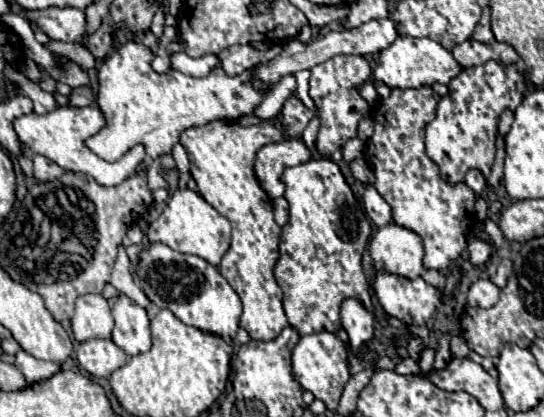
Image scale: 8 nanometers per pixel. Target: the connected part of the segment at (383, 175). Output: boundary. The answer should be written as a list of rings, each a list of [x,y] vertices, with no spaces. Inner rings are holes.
[[[430,86],[410,88],[410,90],[394,88],[392,94],[386,100],[378,102],[378,106],[372,110],[372,118],[374,118],[376,126],[374,126],[372,138],[366,142],[364,154],[366,154],[366,160],[372,166],[372,172],[376,176],[374,188],[390,204],[394,222],[402,228],[416,232],[424,240],[424,252],[426,252],[424,268],[446,272],[456,264],[456,260],[466,250],[466,234],[474,222],[476,196],[464,182],[456,184],[456,186],[450,186],[448,182],[444,182],[438,174],[438,166],[424,152],[424,126],[434,118],[438,100],[440,100],[440,96]]]

